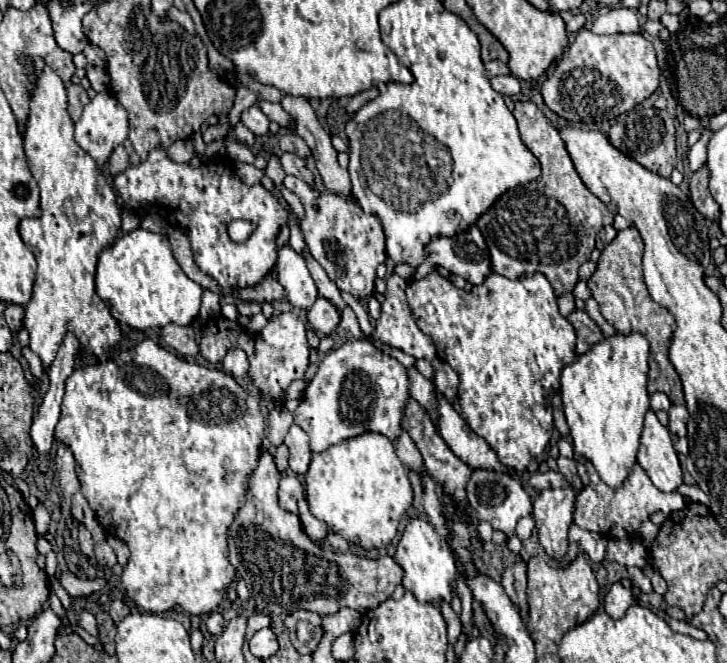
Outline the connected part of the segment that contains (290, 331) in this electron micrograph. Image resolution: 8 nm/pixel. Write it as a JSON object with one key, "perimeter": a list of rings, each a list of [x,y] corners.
{"perimeter":[[[279,313],[269,321],[255,339],[255,355],[249,357],[249,377],[255,387],[263,393],[265,399],[281,399],[281,393],[289,387],[291,381],[303,379],[309,365],[309,347],[305,339],[305,323],[293,313]]]}

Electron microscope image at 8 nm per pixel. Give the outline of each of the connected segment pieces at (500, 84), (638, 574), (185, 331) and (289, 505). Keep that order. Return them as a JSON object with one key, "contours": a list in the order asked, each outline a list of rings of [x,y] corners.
{"contours":[[[[505,75],[505,77],[493,77],[491,79],[491,87],[501,93],[501,95],[515,95],[521,91],[519,81],[513,75]]],[[[629,567],[629,579],[631,579],[643,593],[653,593],[649,577],[647,577],[639,567]]],[[[165,325],[161,327],[161,339],[171,345],[177,353],[181,353],[183,357],[195,357],[199,355],[199,345],[195,339],[195,331],[193,325]]],[[[283,475],[279,481],[279,505],[289,513],[297,513],[297,501],[303,497],[303,483],[297,475]]]]}

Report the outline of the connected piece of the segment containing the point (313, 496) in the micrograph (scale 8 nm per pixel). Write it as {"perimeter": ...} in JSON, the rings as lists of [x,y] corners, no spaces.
{"perimeter":[[[363,433],[359,437],[333,445],[323,453],[315,453],[309,471],[305,473],[305,493],[307,493],[307,505],[319,521],[327,523],[333,533],[341,535],[349,543],[367,551],[381,549],[391,543],[391,539],[397,535],[401,517],[409,511],[413,503],[413,489],[409,483],[407,469],[395,455],[393,443],[379,433]]]}

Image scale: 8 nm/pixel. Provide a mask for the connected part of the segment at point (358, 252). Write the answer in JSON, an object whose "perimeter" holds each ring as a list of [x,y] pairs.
{"perimeter":[[[285,175],[283,185],[293,191],[305,205],[305,219],[301,221],[301,231],[305,235],[311,255],[327,271],[329,279],[341,289],[351,293],[355,299],[369,297],[375,291],[375,269],[379,263],[385,263],[385,235],[381,221],[375,215],[367,215],[353,199],[323,193],[311,189],[305,181]]]}

